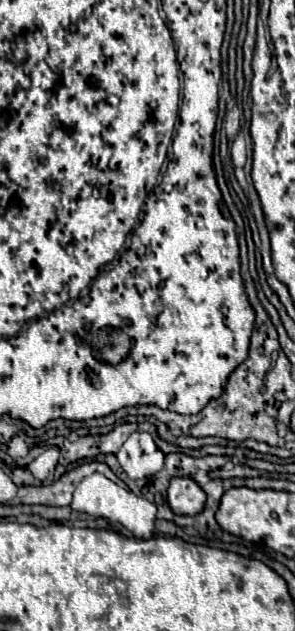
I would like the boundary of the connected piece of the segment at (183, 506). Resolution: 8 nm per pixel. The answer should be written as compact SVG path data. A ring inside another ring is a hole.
M173 477L167 489L175 515L197 515L205 507L205 491L191 477Z

